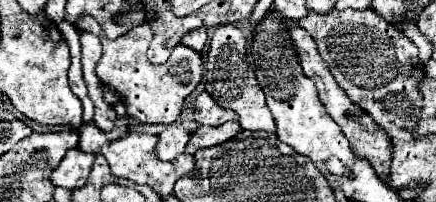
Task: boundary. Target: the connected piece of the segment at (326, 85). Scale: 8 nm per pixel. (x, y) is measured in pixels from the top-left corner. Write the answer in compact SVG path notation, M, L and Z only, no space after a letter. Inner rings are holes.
M287 19L287 27L289 27L289 35L291 35L291 39L295 41L295 47L297 47L297 51L299 51L301 65L303 65L303 73L309 75L309 79L315 81L315 87L317 87L319 97L321 97L321 103L325 105L325 109L327 109L327 113L331 115L331 119L341 127L343 135L349 139L355 157L369 161L369 165L375 169L377 177L379 177L381 181L385 181L387 185L391 185L391 183L389 183L389 171L391 171L391 159L393 159L393 143L391 143L387 131L383 131L383 129L381 129L359 105L355 105L355 103L347 97L347 93L335 83L331 71L327 69L325 61L323 61L321 55L317 53L317 45L315 45L315 41L311 39L311 35L309 35L305 29L297 27L297 25L295 25L293 21L289 21L289 19Z

